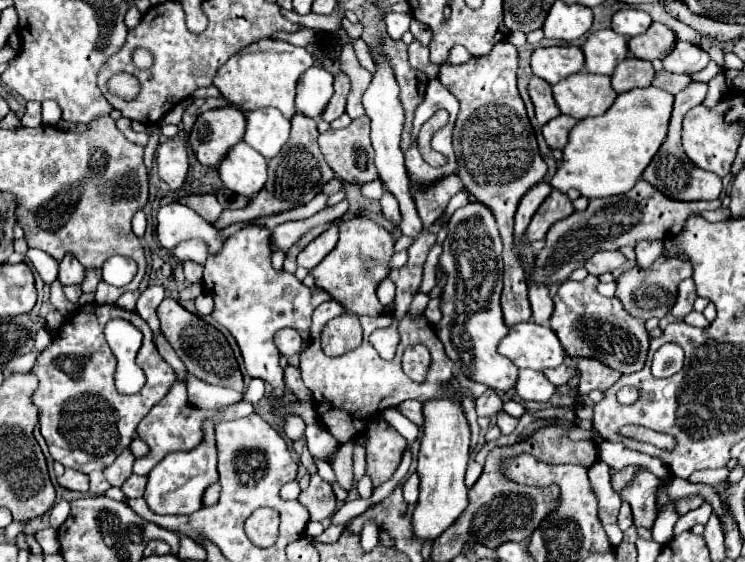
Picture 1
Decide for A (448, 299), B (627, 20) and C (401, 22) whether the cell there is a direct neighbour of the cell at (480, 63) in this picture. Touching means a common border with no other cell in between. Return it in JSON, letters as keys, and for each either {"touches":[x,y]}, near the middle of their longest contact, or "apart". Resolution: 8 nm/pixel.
{"A":{"touches":[501,259]},"B":"apart","C":"apart"}

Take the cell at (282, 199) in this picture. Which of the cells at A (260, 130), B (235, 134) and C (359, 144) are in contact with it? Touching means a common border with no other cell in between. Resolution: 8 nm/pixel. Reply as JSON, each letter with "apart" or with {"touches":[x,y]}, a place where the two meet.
{"A":{"touches":[285,143]},"B":"apart","C":{"touches":[322,156]}}

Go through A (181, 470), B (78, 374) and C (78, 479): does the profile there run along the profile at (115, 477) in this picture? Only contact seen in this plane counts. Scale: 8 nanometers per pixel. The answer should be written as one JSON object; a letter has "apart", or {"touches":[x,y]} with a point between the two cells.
{"A":"apart","B":{"touches":[115,458]},"C":"apart"}

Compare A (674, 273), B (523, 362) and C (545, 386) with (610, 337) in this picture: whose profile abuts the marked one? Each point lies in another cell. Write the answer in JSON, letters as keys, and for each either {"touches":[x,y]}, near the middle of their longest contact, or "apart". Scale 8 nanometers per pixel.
{"A":{"touches":[626,312]},"B":{"touches":[557,338]},"C":"apart"}

